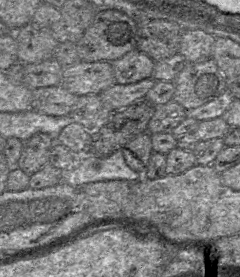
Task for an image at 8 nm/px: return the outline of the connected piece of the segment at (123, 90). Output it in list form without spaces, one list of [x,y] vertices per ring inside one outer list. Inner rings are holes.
[[[150,77],[132,84],[115,83],[99,95],[111,112],[125,108],[137,100],[146,97],[148,91],[154,86],[155,80]]]

